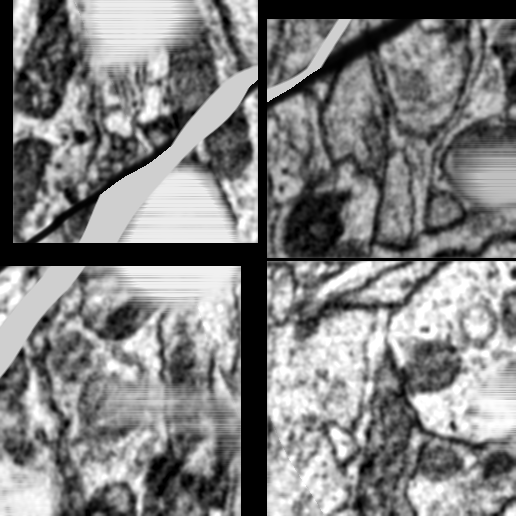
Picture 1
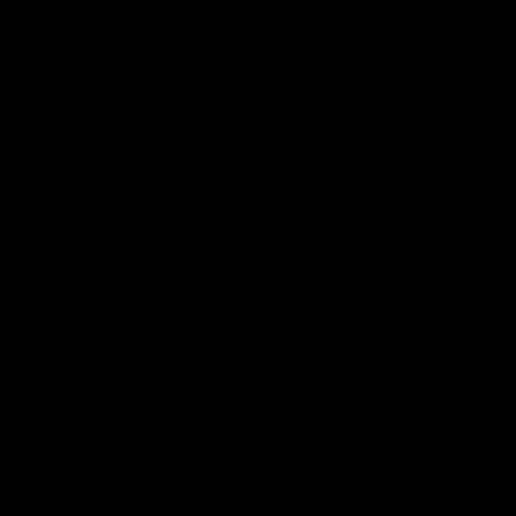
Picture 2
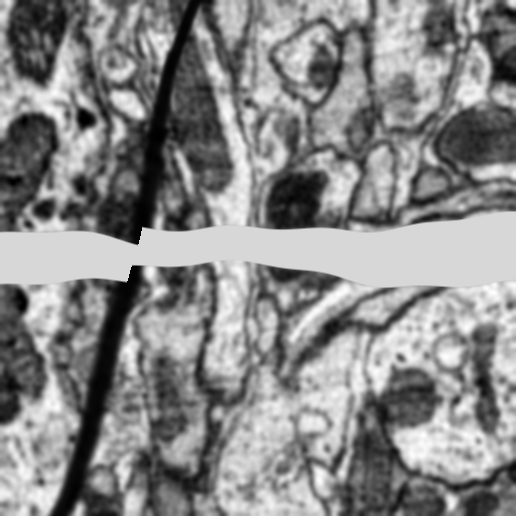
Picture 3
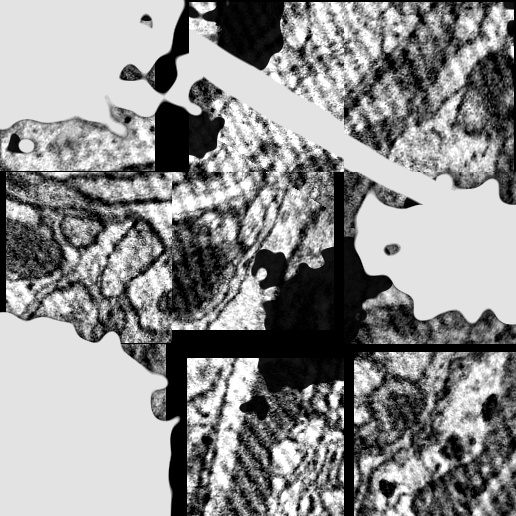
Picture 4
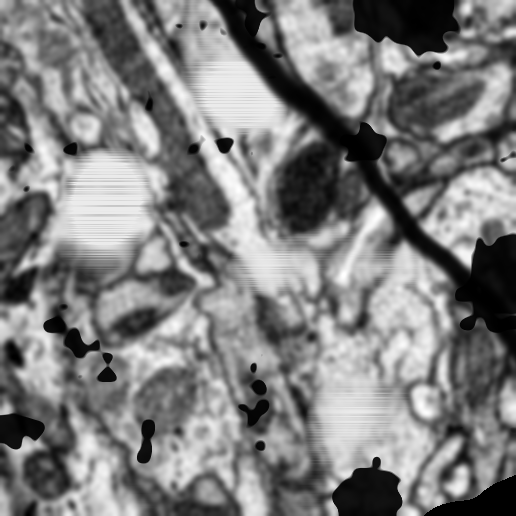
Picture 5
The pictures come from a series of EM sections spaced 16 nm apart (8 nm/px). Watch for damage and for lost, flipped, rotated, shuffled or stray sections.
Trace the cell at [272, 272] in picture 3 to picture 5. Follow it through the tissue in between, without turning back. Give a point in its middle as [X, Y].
[323, 183]

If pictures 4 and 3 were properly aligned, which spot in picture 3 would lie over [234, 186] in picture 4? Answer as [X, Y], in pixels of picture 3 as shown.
[305, 328]

